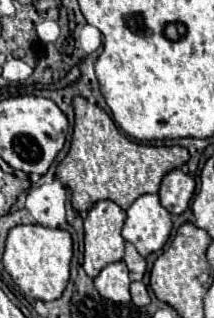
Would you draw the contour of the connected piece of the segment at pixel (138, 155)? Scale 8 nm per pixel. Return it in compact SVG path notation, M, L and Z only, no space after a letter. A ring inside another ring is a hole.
M74 97L72 107L76 113L72 145L56 167L56 177L70 191L72 207L78 213L90 211L92 205L102 199L110 199L126 211L140 195L156 193L162 177L190 159L188 151L180 145L154 147L128 139L102 107L88 103L84 97Z

